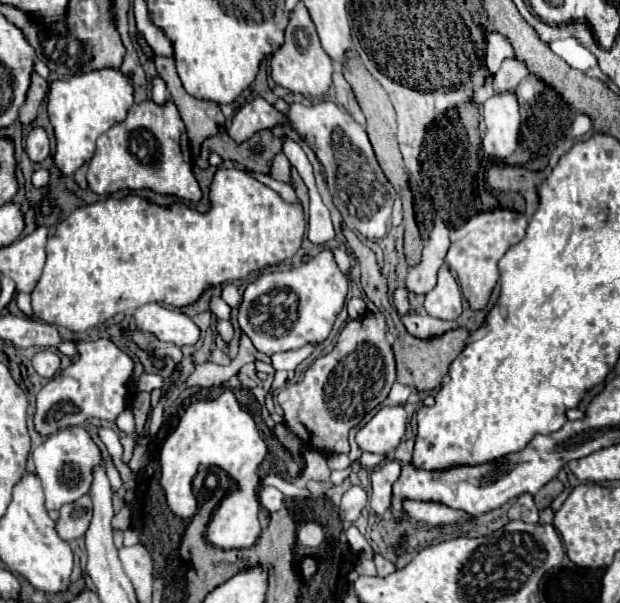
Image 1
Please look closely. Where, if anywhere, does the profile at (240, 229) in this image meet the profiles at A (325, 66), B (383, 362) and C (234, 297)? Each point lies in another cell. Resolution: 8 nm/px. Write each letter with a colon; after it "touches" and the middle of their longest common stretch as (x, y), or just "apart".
A: apart
B: apart
C: touches (230, 282)

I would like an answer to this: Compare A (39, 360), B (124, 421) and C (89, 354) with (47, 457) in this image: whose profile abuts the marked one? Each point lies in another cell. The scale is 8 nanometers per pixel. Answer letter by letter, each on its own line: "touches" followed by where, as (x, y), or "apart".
A: apart
B: apart
C: touches (62, 429)

